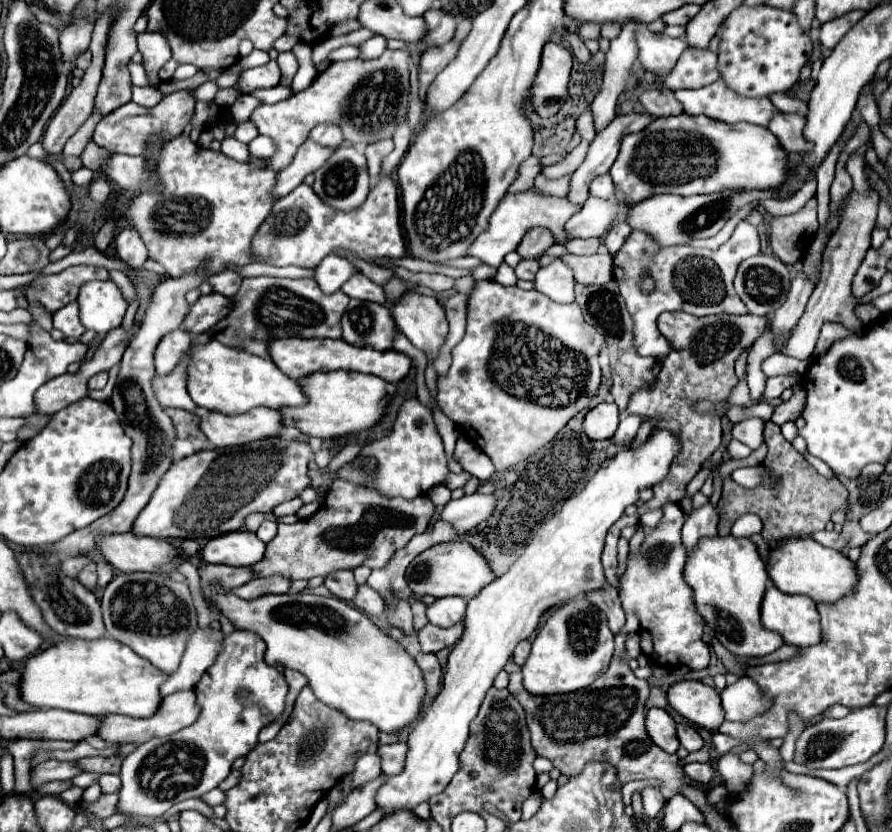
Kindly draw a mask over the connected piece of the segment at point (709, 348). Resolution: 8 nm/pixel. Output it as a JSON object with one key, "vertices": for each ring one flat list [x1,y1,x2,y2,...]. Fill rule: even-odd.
{"vertices":[[682,310,664,312,658,318,658,328,668,338,672,350,666,356,666,360,662,362,662,370,660,370,656,382,650,388,638,390,630,396,626,412,638,414,642,418,642,422,654,418,656,420,654,430,664,428,664,430,674,432,678,436,680,450,670,464,668,476,662,482,652,486,654,498,644,502,636,510,634,516,622,516,608,530,606,546,604,546,604,552,602,552,602,566,604,566,606,578,614,586,618,584,618,578,616,578,616,544,618,544,622,528,636,526,644,512,654,510,654,508,662,508,662,504,666,500,680,502,686,494,686,484,696,476,696,472,702,468,702,464,718,450,720,436,722,436,722,428,720,428,722,414,720,412,698,414,692,406,698,400,710,400,710,402,716,402,716,404,722,404,722,402,728,400,730,390,738,384,738,378,734,374,734,364,740,358,740,354,746,348,750,348,754,344,754,340,764,332,766,320,768,320,766,316,754,316,754,314,742,314,742,316,718,314,718,316,698,318,698,316,686,314]]}

